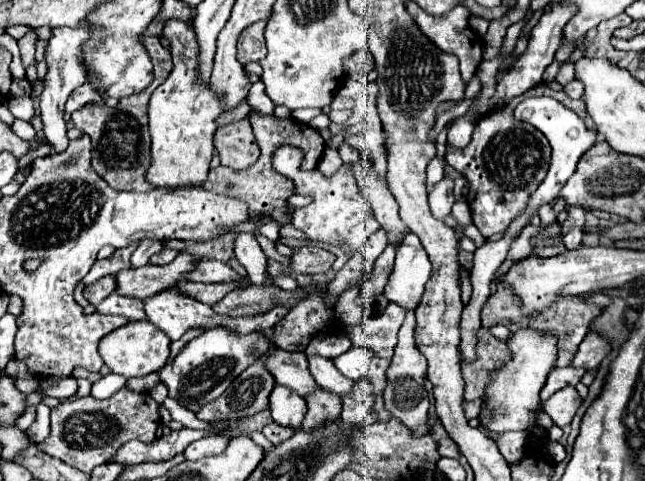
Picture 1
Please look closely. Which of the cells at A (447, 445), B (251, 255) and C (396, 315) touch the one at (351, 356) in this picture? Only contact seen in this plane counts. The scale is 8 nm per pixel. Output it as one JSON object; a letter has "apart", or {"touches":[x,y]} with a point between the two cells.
{"A":"apart","B":"apart","C":{"touches":[364,348]}}

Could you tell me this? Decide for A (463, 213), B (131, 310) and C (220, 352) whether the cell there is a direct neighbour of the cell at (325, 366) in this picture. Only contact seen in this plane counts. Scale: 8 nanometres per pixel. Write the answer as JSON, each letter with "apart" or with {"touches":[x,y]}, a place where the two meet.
{"A":"apart","B":"apart","C":"apart"}

